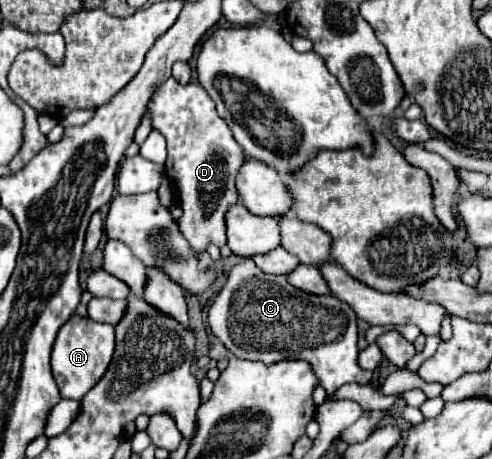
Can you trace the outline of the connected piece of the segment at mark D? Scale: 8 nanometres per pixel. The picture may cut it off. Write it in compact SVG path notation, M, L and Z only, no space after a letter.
M168 79L164 81L152 95L152 101L148 103L148 109L152 111L152 125L154 129L158 129L168 143L168 159L166 159L166 177L170 181L174 181L176 185L176 193L180 199L180 207L182 207L182 217L176 221L180 233L184 235L184 239L190 243L190 247L198 253L208 251L208 245L216 245L216 247L224 247L226 245L226 231L224 231L224 211L232 205L238 203L238 195L236 195L236 187L234 187L234 177L236 171L240 167L240 163L244 161L244 153L242 147L234 141L228 125L224 123L224 119L218 117L214 101L208 97L206 91L196 89L194 83L190 85L182 85L176 83L176 79Z

